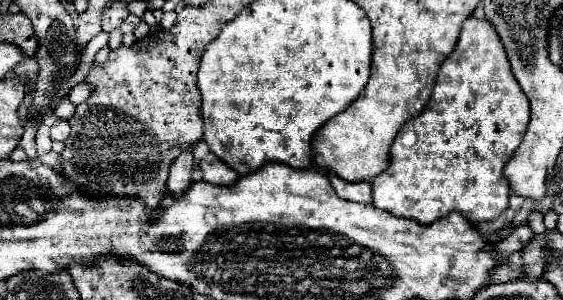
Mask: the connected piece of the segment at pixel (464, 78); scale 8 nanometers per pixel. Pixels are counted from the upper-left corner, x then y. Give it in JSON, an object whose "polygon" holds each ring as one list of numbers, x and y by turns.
{"polygon":[[469,17,461,27,461,35,453,53,439,69,427,107,401,127,391,145,387,169,373,177,373,205,397,217,409,217,425,225,447,217,453,211,467,217,473,225,499,217,507,209,511,197,511,187,503,175,503,167,519,147,527,123,529,99,511,73,501,39,497,39,497,33,493,25,487,23,487,19]]}

